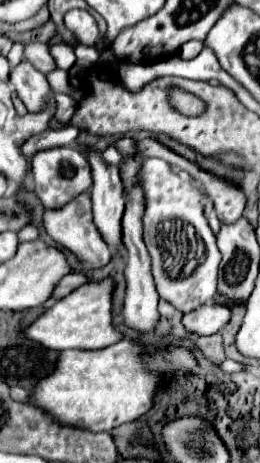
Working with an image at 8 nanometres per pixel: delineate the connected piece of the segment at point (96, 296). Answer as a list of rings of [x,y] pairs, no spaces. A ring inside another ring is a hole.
[[[102,280],[98,284],[82,284],[74,288],[68,296],[58,300],[52,308],[44,310],[30,326],[24,330],[24,338],[32,342],[40,342],[50,350],[100,350],[118,340],[122,334],[112,326],[110,320],[110,296],[112,296],[112,280]]]

